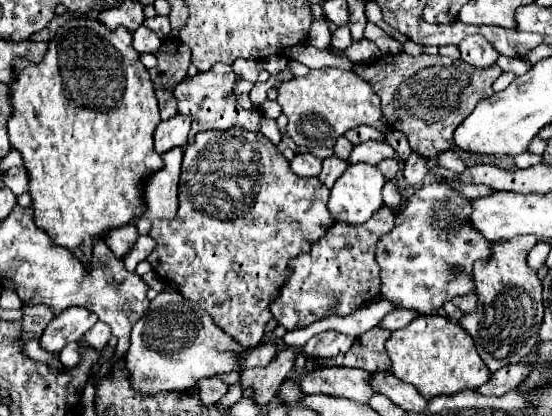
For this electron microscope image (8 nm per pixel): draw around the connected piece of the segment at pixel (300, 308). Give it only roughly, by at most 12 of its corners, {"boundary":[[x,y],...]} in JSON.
{"boundary":[[333,224],[271,304],[287,330],[379,298],[375,244],[395,224]]}

